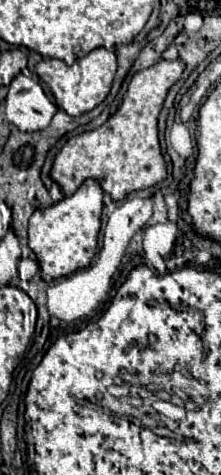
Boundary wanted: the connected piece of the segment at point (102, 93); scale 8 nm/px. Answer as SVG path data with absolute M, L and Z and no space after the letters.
M93 49L89 55L81 57L71 67L59 59L43 59L41 63L37 63L35 71L37 71L39 79L49 85L49 89L55 97L55 103L67 115L77 117L77 115L83 115L83 113L95 109L107 97L117 71L117 58L115 53L111 53L107 49Z

